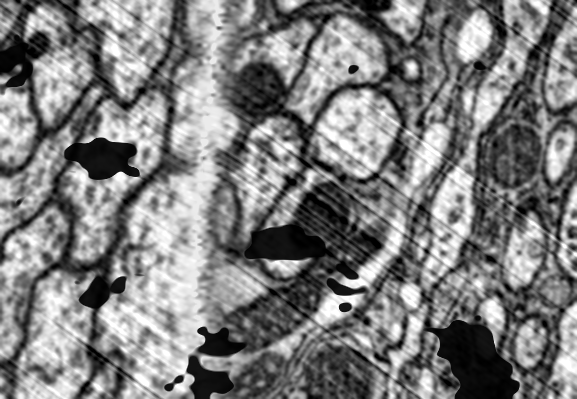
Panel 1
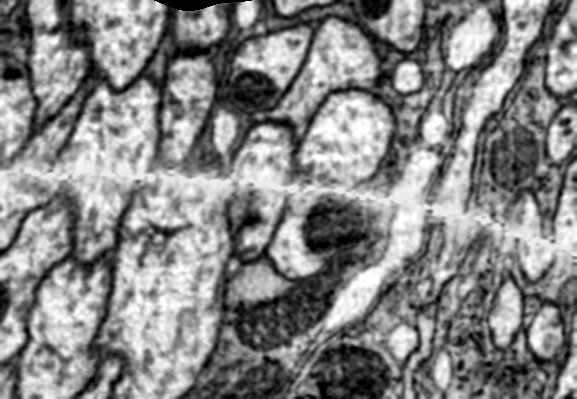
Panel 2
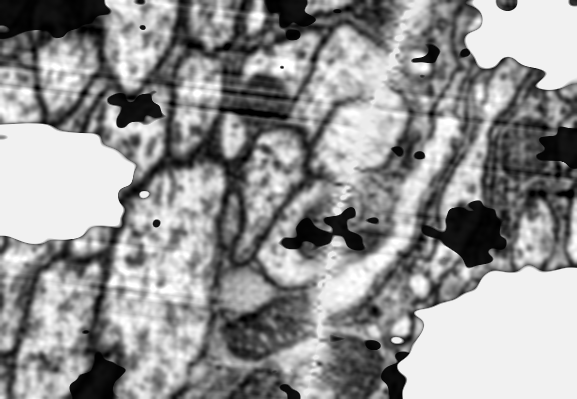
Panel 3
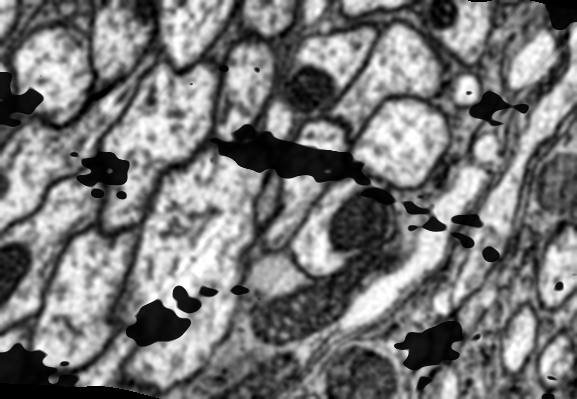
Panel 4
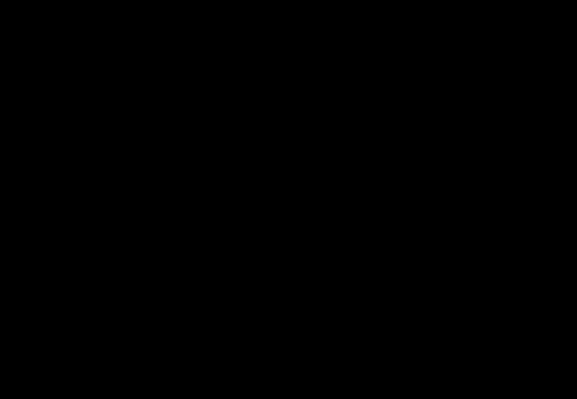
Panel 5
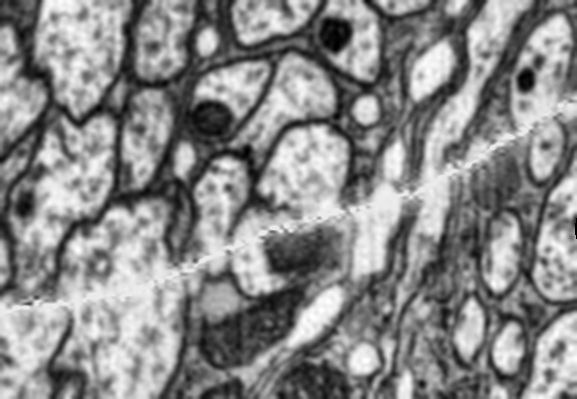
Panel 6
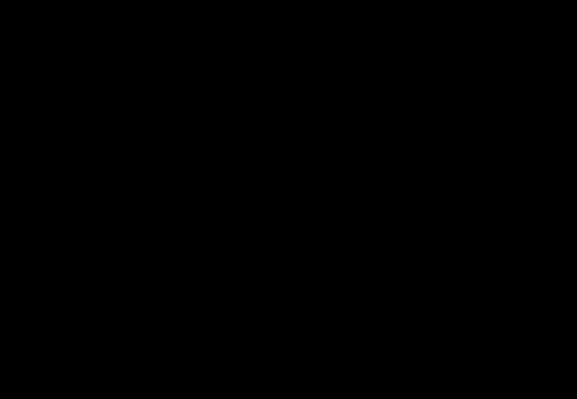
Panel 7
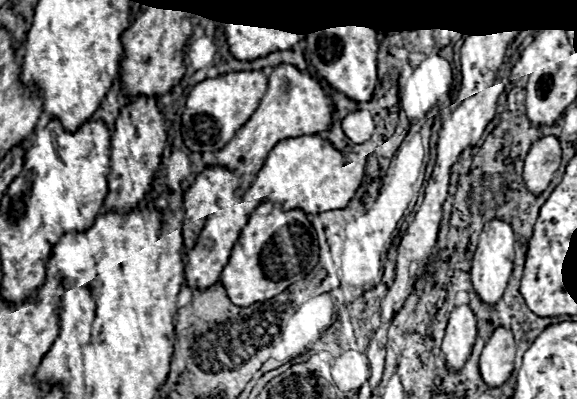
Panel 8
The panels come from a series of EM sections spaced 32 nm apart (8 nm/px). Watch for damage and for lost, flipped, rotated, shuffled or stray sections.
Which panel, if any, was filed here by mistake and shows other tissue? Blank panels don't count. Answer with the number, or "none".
none

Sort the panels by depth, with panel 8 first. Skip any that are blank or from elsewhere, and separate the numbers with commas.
8, 6, 2, 4, 3, 1

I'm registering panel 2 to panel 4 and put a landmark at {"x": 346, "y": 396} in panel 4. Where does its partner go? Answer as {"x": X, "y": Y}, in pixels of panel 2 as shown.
{"x": 340, "y": 394}

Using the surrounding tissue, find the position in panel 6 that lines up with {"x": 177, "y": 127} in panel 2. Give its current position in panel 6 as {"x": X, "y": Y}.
{"x": 138, "y": 155}

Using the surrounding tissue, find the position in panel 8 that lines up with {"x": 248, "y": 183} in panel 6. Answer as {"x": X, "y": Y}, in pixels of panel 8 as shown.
{"x": 240, "y": 194}

